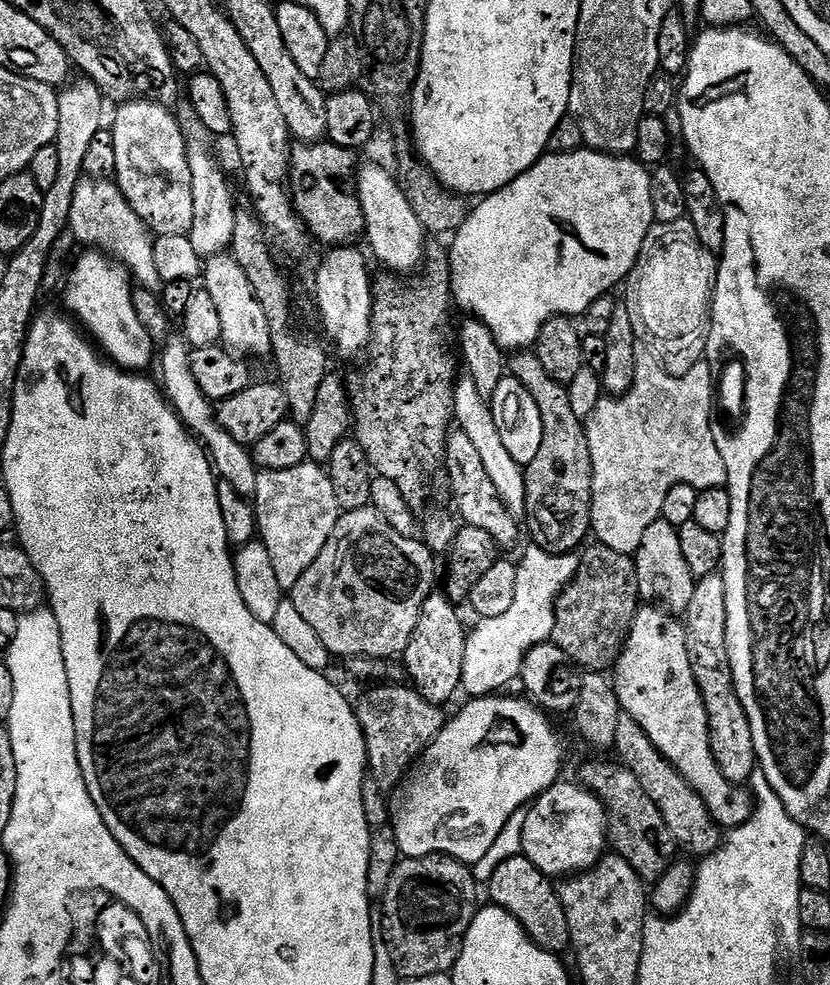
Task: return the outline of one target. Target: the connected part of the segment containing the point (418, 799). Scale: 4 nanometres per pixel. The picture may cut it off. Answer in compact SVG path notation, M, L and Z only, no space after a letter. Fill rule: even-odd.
M493 694L469 699L468 705L445 723L444 729L424 751L415 769L416 781L399 789L400 797L390 804L390 826L398 838L400 855L452 856L462 864L477 864L494 846L502 826L515 812L531 805L537 796L561 779L564 748L547 715L527 698Z

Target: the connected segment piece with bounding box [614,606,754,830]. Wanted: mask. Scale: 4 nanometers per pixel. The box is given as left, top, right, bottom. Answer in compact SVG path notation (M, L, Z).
M640 606L636 611L636 617L632 622L632 628L629 630L628 639L624 643L618 661L614 665L614 683L616 693L620 699L620 707L623 713L630 718L634 718L634 722L638 722L638 726L642 726L642 730L646 730L646 738L650 738L650 742L654 742L654 746L668 759L672 765L678 770L678 774L682 774L682 778L686 778L686 782L690 782L690 786L702 798L702 802L706 802L706 806L710 810L710 814L715 818L717 824L723 829L731 830L742 826L752 816L754 807L754 797L747 787L731 784L726 778L726 774L722 774L722 770L718 770L718 762L714 762L714 750L710 746L710 726L708 725L708 715L706 714L706 706L702 702L702 694L698 690L698 682L694 678L694 670L690 666L690 654L688 653L688 643L686 642L686 630L683 623L675 615L669 614L659 606Z

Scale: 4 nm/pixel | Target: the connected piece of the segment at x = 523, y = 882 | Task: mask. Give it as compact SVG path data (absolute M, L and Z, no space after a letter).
M523 854L510 858L510 862L502 862L498 870L494 870L492 879L487 881L486 888L492 895L491 903L498 908L505 908L526 930L526 934L540 948L548 952L564 954L569 951L572 939L570 926L566 922L566 910L560 901L560 893L553 881L545 876L534 862L530 862Z

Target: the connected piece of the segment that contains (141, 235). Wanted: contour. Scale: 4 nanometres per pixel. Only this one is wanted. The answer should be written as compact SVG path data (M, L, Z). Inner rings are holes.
M82 178L74 190L74 204L70 206L69 229L81 245L103 250L119 260L128 269L137 285L155 289L161 283L158 266L154 266L154 243L150 229L136 211L128 205L122 190L111 180Z

